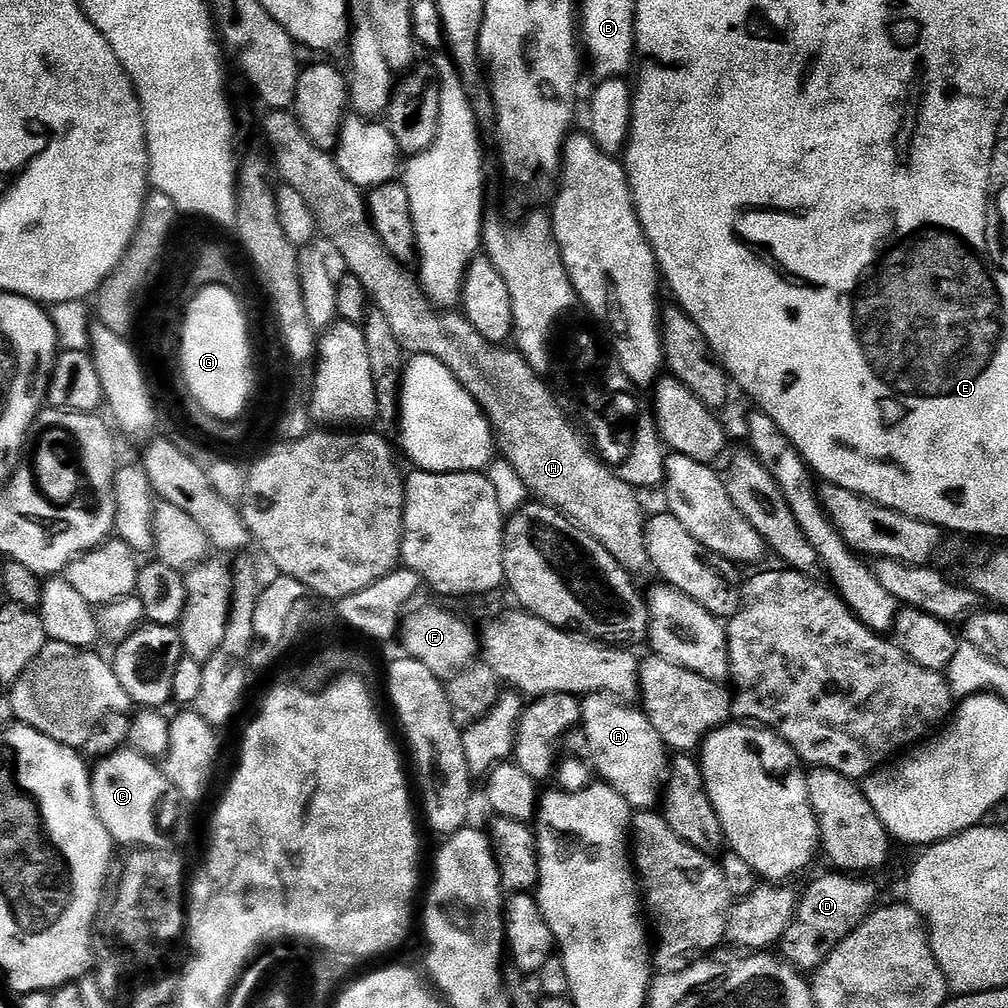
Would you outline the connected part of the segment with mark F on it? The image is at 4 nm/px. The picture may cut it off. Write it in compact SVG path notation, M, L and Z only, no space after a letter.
M420 608L417 612L409 611L401 623L398 644L404 647L403 655L407 659L422 662L422 666L426 666L430 674L441 678L451 678L457 672L464 671L478 656L477 631L475 634L468 628L466 621L459 620L454 613L446 612L442 608Z

